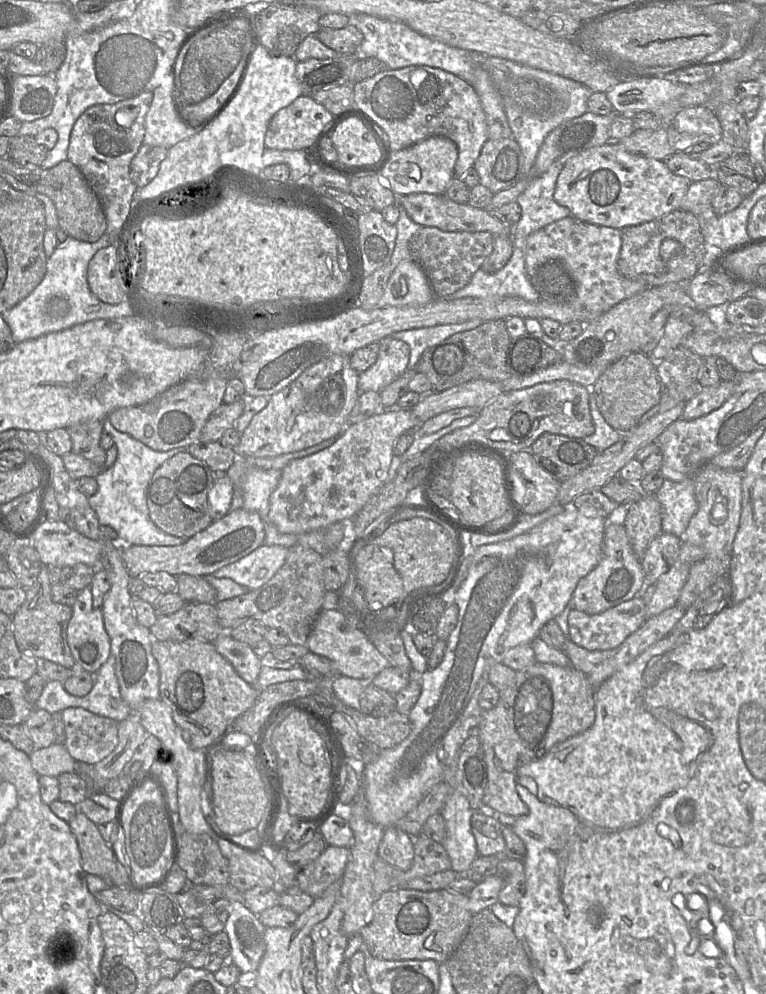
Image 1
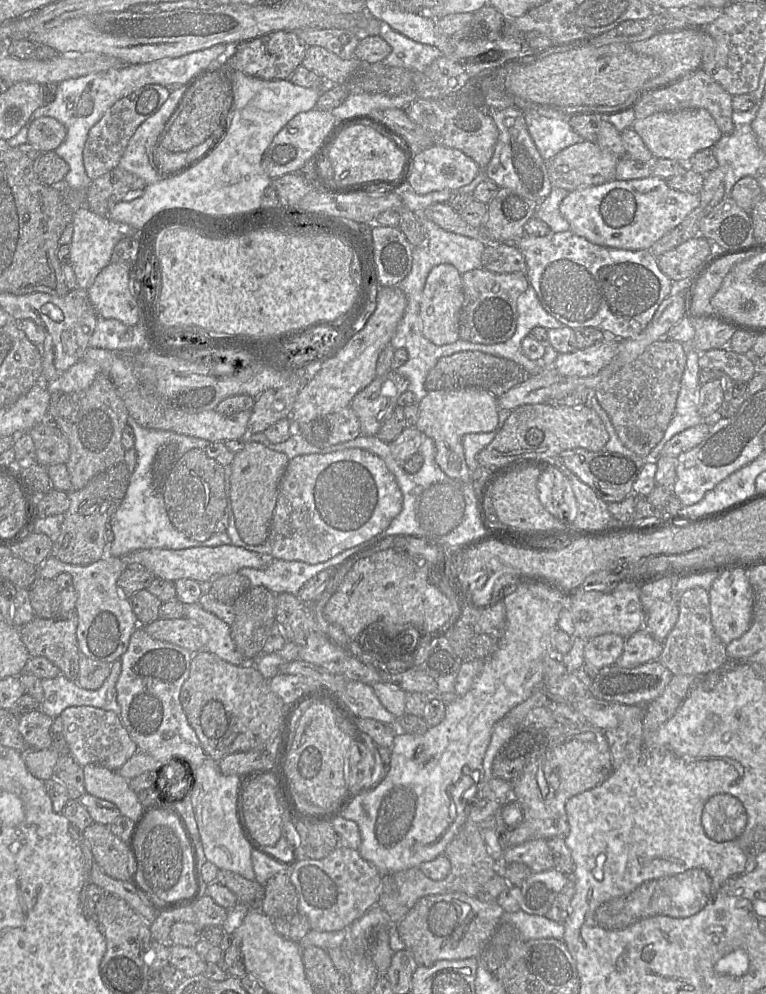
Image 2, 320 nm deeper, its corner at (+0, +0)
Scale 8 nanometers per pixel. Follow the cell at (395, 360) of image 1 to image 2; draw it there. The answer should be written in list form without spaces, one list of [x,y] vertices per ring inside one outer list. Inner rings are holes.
[[[396,371],[376,378],[358,392],[350,408],[360,422],[361,435],[375,436],[391,416],[401,394],[409,388],[409,380]]]

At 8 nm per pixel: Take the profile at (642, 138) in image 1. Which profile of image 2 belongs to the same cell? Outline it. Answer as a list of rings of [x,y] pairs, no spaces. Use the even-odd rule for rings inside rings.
[[[582,140],[561,150],[547,161],[547,173],[553,187],[571,192],[613,180],[619,159],[615,154],[601,149],[596,142]]]

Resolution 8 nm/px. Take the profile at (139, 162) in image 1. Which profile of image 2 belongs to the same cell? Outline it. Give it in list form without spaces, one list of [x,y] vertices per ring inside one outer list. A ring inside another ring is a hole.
[[[116,166],[92,180],[87,190],[86,205],[98,215],[108,216],[118,202],[140,197],[146,185],[142,178]]]

